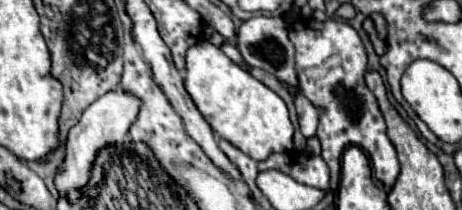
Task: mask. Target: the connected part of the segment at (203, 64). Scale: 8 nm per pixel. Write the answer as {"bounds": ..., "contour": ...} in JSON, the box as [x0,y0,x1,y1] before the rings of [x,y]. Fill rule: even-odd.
{"bounds":[185,41,293,161],"contour":[[[199,41],[187,51],[185,89],[199,113],[207,119],[213,133],[255,161],[267,159],[271,153],[293,149],[293,125],[283,99],[257,81],[251,73],[239,69],[219,47]]]}

